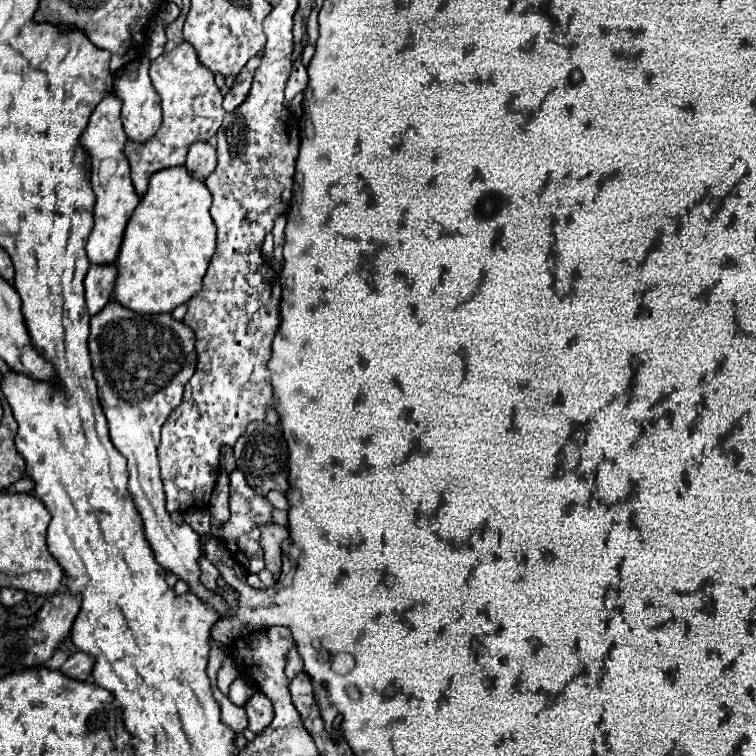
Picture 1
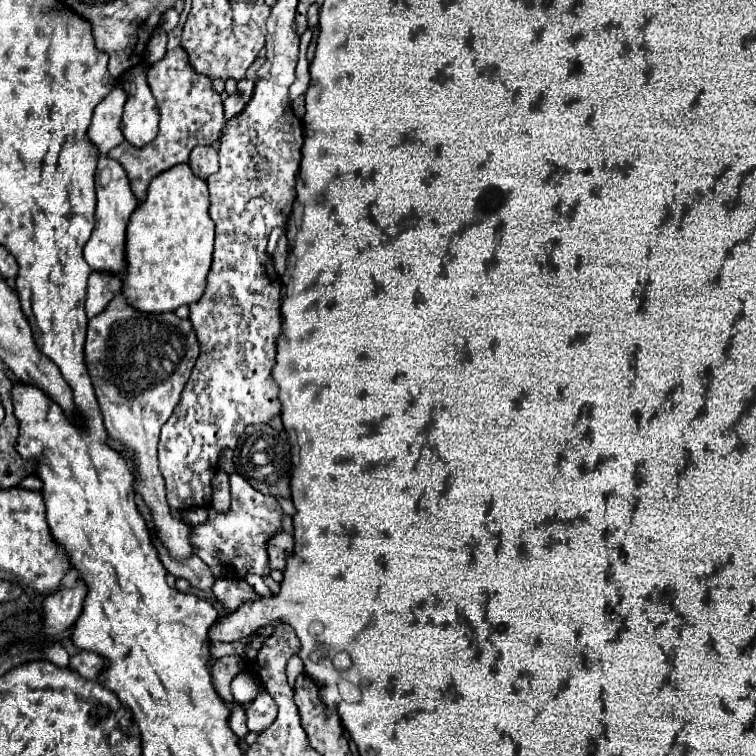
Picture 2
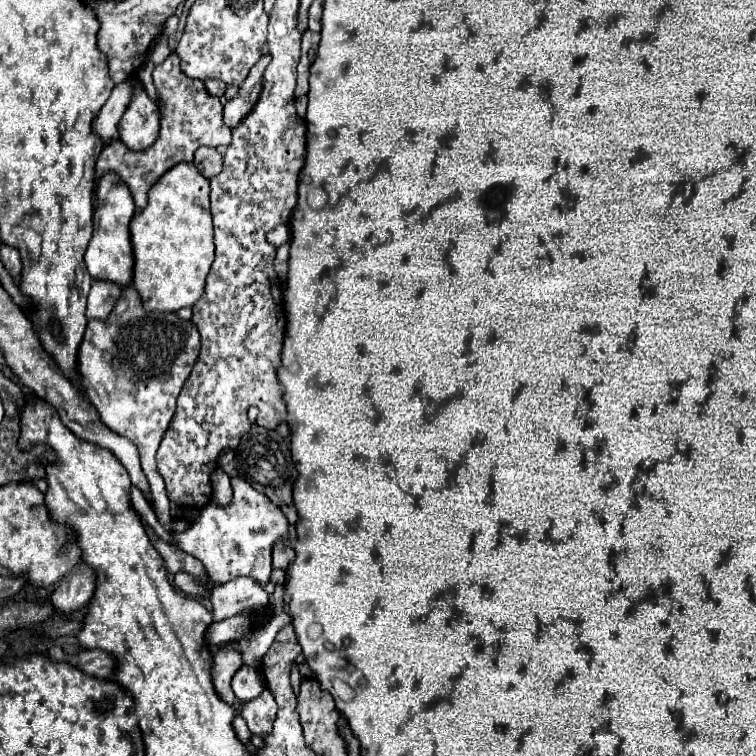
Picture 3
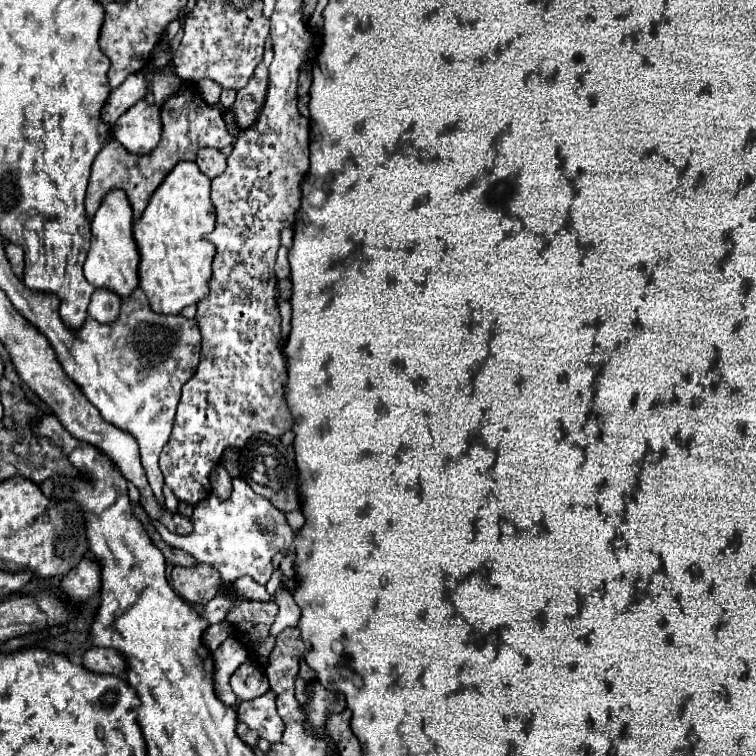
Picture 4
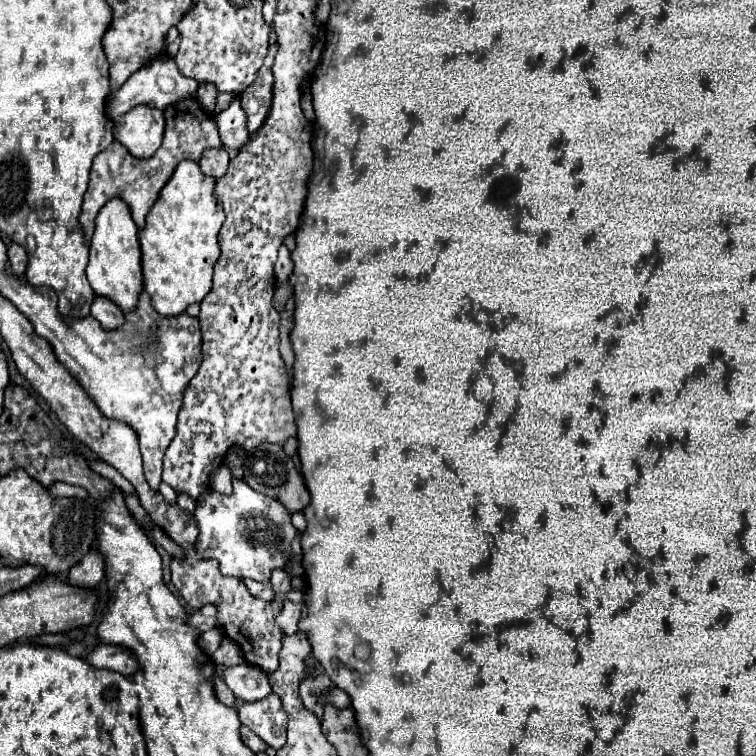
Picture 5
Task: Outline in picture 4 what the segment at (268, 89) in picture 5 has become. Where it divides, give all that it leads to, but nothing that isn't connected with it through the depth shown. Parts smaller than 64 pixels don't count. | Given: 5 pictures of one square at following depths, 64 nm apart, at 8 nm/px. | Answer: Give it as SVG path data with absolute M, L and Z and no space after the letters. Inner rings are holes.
M266 42L264 60L256 66L248 84L242 90L238 90L234 104L226 110L234 116L238 128L248 128L248 124L252 124L252 120L256 120L256 112L260 112L260 104L264 104L270 62L272 62L272 46L270 46L270 42Z

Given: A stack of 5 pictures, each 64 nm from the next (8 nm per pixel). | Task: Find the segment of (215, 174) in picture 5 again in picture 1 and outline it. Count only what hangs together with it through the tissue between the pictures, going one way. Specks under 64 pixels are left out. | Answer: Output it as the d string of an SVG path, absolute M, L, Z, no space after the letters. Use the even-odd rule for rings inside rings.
M194 142L188 150L186 170L190 176L198 180L206 180L206 176L216 168L216 152L208 142Z

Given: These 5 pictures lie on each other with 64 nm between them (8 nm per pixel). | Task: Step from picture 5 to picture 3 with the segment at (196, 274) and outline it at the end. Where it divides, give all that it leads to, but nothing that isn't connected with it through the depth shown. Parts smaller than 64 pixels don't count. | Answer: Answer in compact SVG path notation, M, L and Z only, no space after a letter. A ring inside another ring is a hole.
M176 164L148 192L148 204L130 222L130 238L134 252L132 286L142 298L148 312L176 312L184 306L194 306L204 294L206 276L214 262L214 232L210 218L210 184L198 174L194 164Z

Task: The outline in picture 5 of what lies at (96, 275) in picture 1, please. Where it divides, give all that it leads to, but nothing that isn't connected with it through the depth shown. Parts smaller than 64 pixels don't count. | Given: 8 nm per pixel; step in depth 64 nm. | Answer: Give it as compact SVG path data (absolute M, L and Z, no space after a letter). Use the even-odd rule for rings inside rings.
M106 296L94 298L90 314L108 330L120 328L120 324L124 324L124 312L118 308L118 304L112 304L112 300Z

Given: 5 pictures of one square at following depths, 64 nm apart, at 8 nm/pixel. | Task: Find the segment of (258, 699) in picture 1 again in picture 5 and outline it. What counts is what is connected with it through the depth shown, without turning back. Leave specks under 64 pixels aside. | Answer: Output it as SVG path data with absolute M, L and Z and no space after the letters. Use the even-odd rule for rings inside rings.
M274 692L262 700L244 702L238 708L238 716L244 726L256 732L274 750L284 746L288 716L284 716L280 698Z

